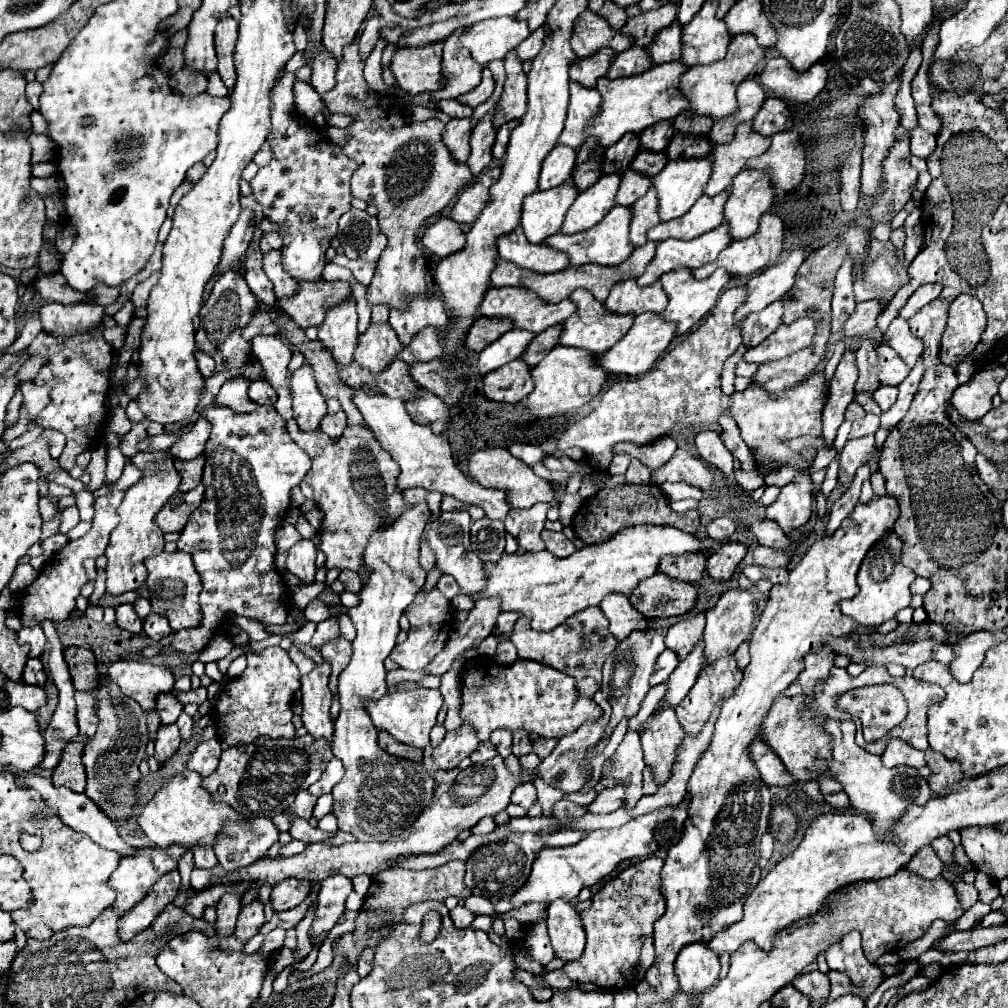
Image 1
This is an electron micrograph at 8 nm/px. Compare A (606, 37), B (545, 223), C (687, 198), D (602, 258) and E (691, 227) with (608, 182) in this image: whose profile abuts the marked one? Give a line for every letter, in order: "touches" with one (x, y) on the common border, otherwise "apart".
A: apart
B: touches (567, 211)
C: apart
D: touches (588, 227)
E: apart

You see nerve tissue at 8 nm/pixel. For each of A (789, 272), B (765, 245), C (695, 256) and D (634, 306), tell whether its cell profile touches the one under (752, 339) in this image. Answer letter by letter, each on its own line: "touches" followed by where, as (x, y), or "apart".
A: touches (761, 309)
B: apart
C: apart
D: apart

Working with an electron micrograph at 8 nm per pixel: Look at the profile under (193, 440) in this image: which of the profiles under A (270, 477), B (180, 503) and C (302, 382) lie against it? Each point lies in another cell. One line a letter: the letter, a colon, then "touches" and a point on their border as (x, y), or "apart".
A: touches (210, 431)
B: apart
C: apart

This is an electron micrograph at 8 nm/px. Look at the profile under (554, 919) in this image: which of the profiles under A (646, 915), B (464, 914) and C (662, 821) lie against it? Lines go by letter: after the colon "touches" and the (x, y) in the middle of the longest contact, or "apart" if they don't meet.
A: touches (585, 939)
B: apart
C: touches (559, 898)

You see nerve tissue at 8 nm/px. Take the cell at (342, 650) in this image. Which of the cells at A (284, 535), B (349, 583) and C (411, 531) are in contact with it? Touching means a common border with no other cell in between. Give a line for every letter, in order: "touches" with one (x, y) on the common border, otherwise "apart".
A: apart
B: apart
C: touches (344, 667)

